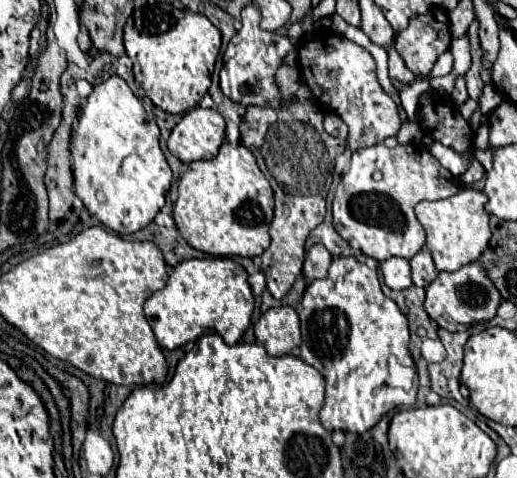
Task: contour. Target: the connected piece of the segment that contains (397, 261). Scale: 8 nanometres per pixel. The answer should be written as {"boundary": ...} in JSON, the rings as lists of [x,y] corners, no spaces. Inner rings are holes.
{"boundary":[[[391,257],[383,263],[379,263],[379,269],[383,273],[383,281],[391,289],[407,289],[411,285],[411,269],[409,261],[401,257]]]}

